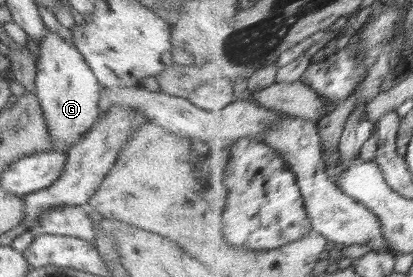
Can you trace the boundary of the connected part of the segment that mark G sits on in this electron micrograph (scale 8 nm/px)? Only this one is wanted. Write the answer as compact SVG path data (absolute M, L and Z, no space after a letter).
M48 29L39 47L34 93L39 98L45 124L53 140L51 151L66 154L69 146L78 142L100 116L98 101L103 98L102 87L73 41Z

